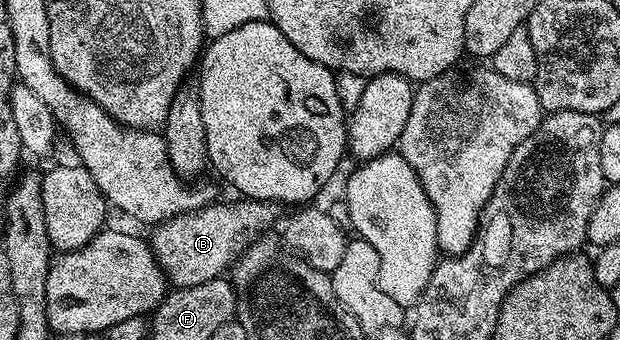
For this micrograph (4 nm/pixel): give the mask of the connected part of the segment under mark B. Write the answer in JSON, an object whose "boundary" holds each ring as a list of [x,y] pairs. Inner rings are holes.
{"boundary":[[[239,199],[236,205],[212,203],[195,213],[182,213],[160,221],[150,230],[149,244],[168,282],[176,289],[197,287],[209,279],[224,276],[234,260],[245,252],[279,217],[280,206],[273,201]]]}

